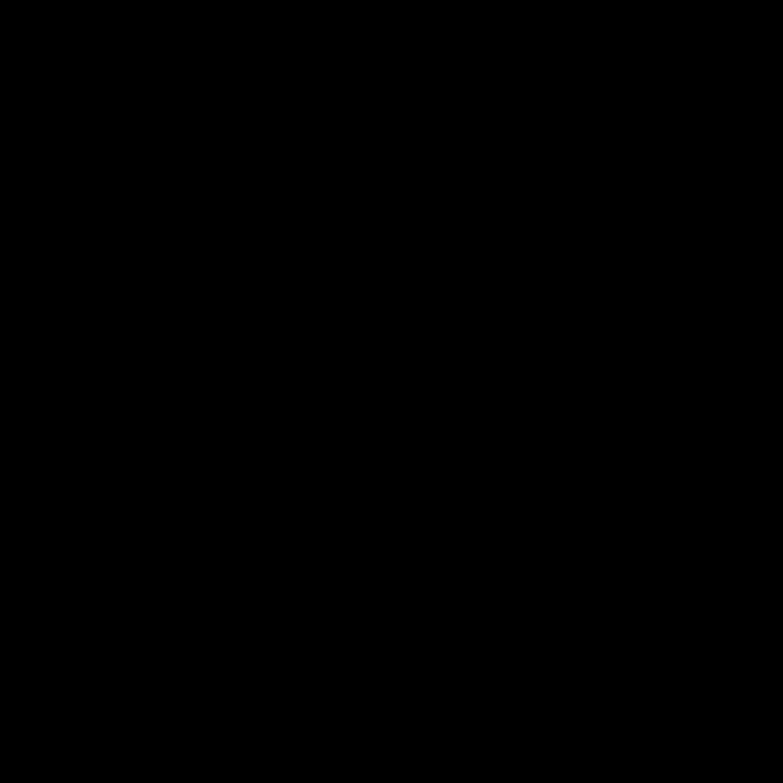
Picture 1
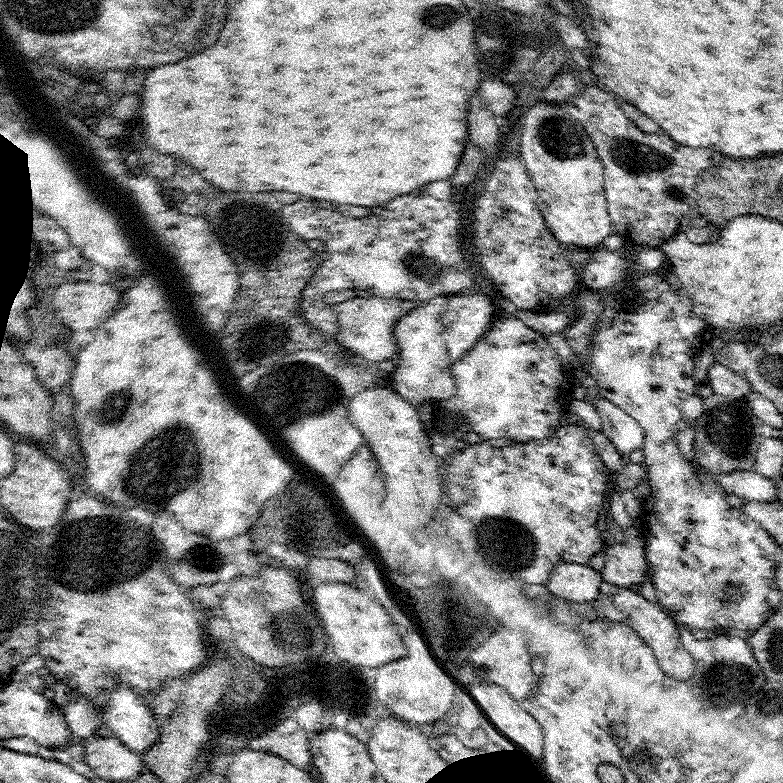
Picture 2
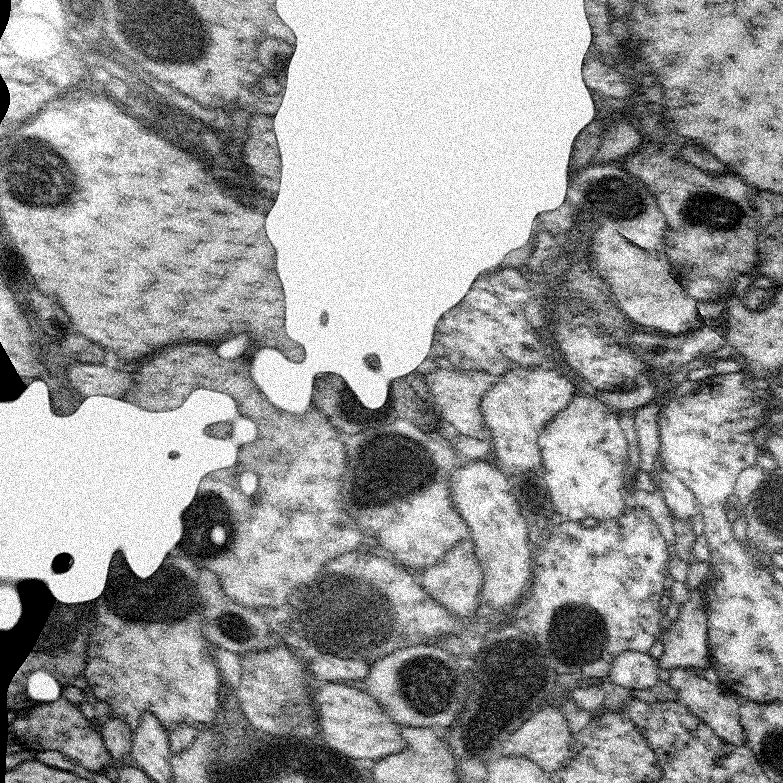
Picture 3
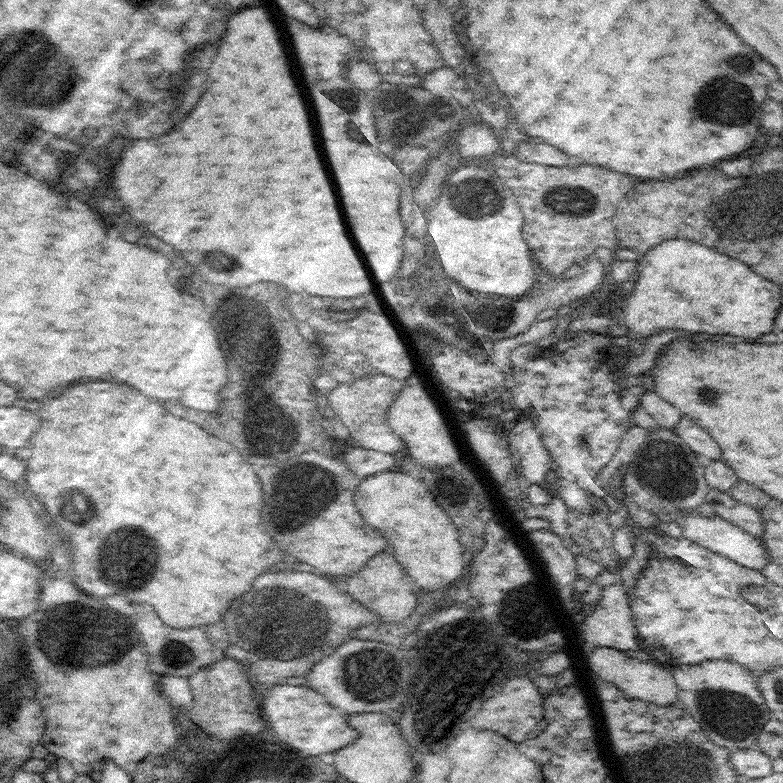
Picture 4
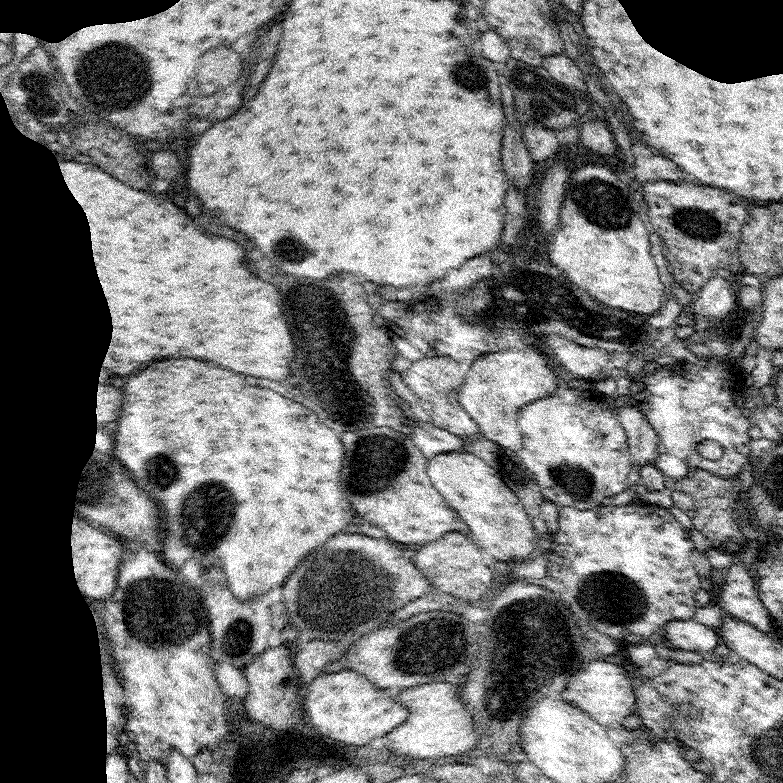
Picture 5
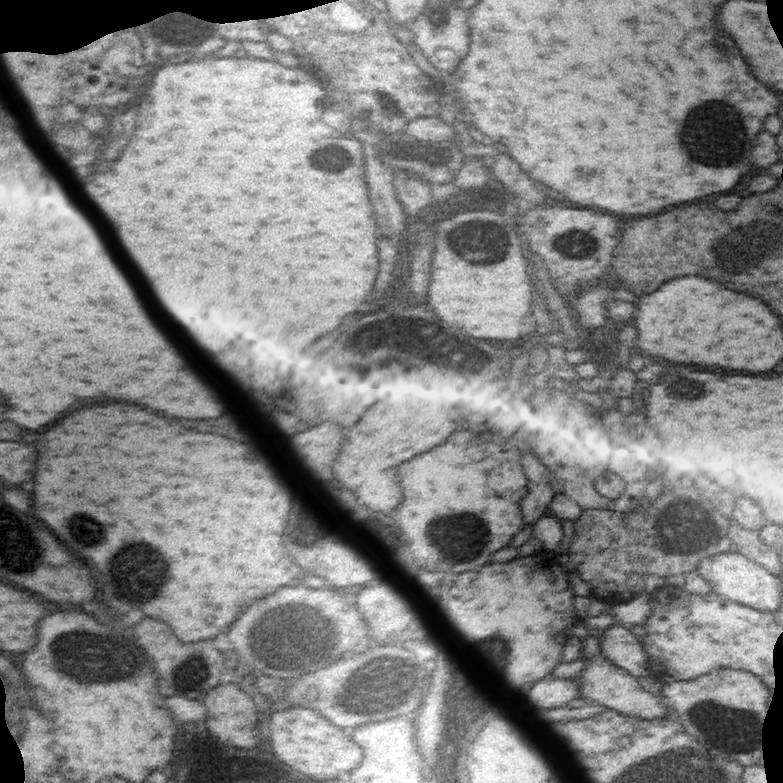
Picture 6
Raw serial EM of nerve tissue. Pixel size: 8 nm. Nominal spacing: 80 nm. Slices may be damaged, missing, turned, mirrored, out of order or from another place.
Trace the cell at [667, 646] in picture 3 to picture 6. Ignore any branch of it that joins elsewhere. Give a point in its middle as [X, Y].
[617, 643]

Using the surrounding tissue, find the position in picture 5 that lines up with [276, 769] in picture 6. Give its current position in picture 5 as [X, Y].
[308, 742]

